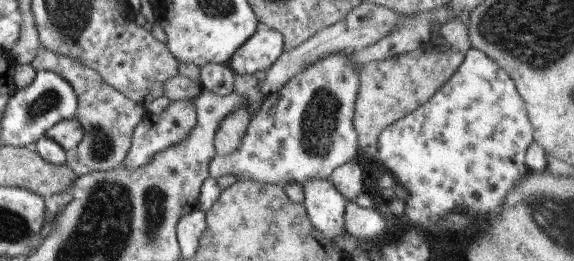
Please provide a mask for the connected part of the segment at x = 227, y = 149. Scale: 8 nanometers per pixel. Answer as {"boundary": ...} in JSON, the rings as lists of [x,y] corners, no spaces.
{"boundary":[[[246,107],[239,108],[218,127],[215,134],[215,154],[218,157],[230,156],[242,143],[251,115]]]}

